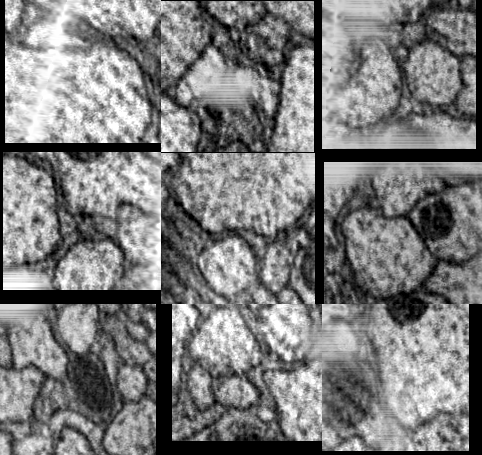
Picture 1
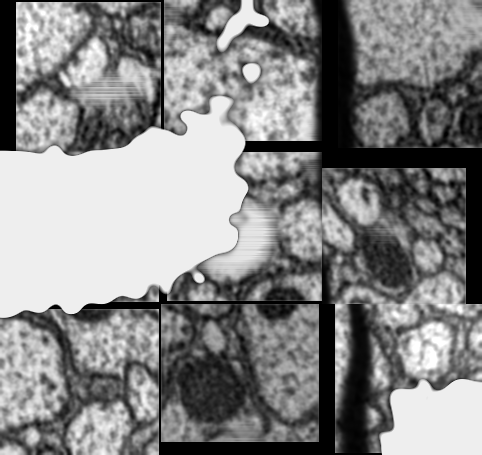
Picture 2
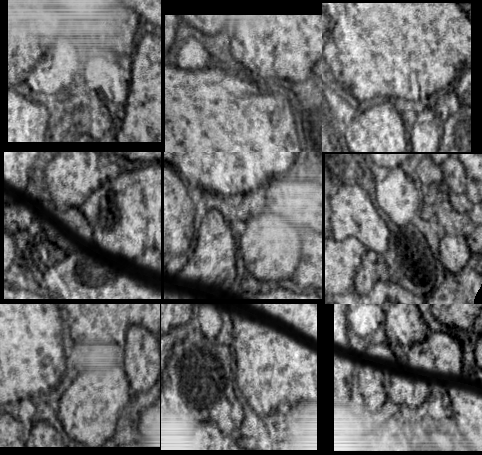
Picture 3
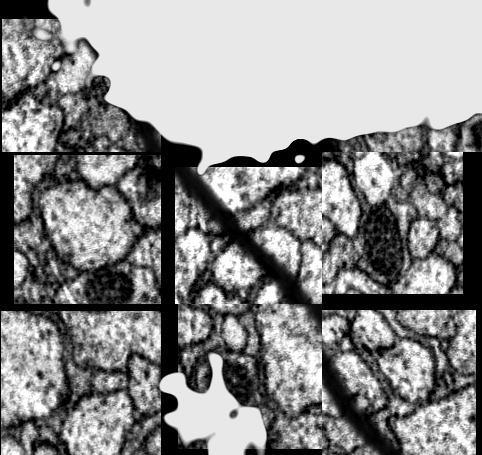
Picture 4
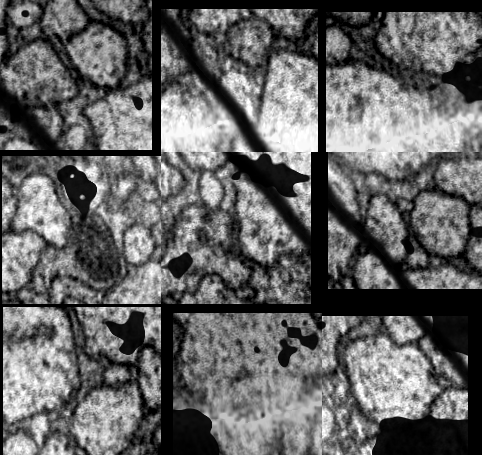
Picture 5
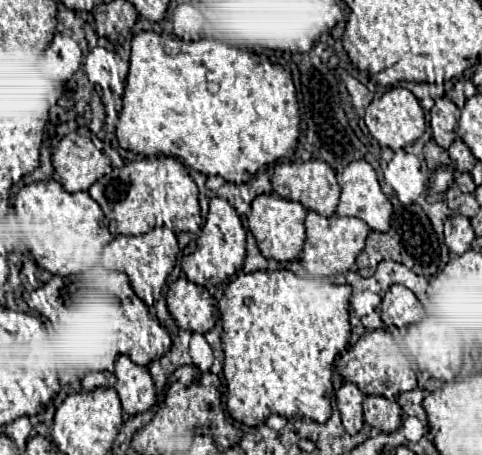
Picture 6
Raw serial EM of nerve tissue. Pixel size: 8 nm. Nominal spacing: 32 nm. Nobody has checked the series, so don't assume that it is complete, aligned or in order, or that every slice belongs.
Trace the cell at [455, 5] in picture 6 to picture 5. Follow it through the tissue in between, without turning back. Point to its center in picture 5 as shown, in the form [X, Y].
[246, 336]

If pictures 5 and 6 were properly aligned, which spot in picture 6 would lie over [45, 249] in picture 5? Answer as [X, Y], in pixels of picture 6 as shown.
[370, 235]

